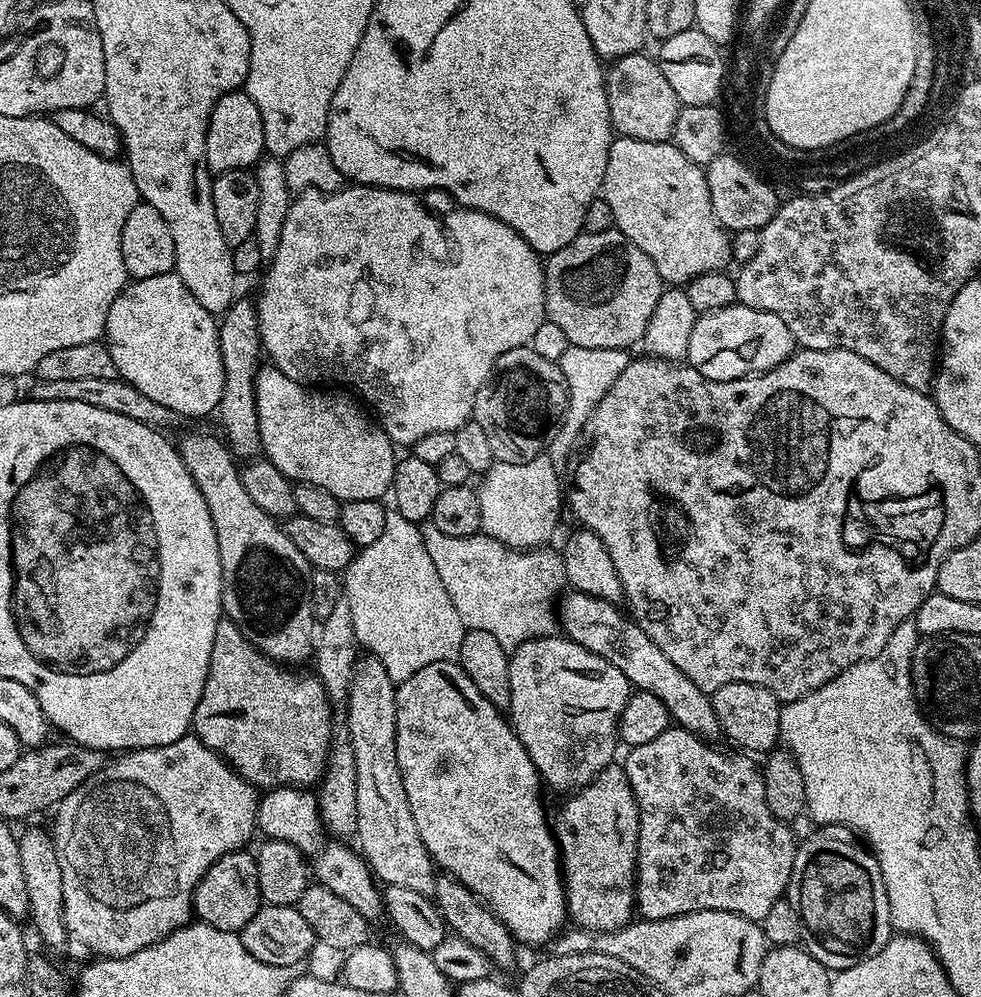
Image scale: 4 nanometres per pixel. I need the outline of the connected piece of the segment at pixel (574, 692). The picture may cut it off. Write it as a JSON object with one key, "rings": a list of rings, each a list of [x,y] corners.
{"rings":[[[563,634],[528,640],[508,658],[510,666],[510,702],[506,709],[512,729],[540,771],[541,781],[556,792],[579,792],[613,763],[618,745],[620,715],[634,689],[626,674],[606,658],[578,646]]]}

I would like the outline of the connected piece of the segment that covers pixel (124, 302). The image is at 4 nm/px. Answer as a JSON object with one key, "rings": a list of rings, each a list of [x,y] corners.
{"rings":[[[175,271],[125,284],[118,298],[114,298],[114,306],[110,306],[104,336],[110,358],[114,358],[114,366],[118,366],[119,379],[134,386],[134,390],[146,394],[146,398],[154,398],[158,406],[166,406],[180,418],[208,416],[211,412],[213,415],[219,409],[224,389],[224,367],[218,320],[213,313],[198,306],[198,298],[186,290]]]}

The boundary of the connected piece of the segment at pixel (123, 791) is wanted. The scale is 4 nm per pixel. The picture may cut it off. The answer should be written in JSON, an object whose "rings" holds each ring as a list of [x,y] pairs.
{"rings":[[[189,734],[178,738],[178,742],[170,742],[170,746],[158,746],[157,748],[138,748],[135,750],[125,751],[117,760],[109,759],[105,763],[104,767],[97,770],[92,776],[86,778],[84,782],[77,786],[76,789],[71,790],[66,794],[64,798],[56,804],[54,813],[56,817],[52,820],[52,828],[50,827],[50,837],[52,839],[52,845],[56,848],[58,854],[58,867],[62,870],[62,906],[64,907],[64,925],[68,931],[69,937],[76,938],[76,936],[96,936],[96,953],[95,955],[100,958],[107,958],[109,960],[117,960],[123,956],[129,956],[134,954],[138,950],[150,947],[151,944],[157,944],[158,941],[166,939],[174,930],[184,928],[187,924],[193,923],[194,909],[192,906],[192,896],[196,892],[198,882],[206,874],[206,870],[210,870],[210,866],[214,866],[214,862],[218,862],[218,858],[222,858],[226,854],[231,852],[241,851],[245,847],[244,844],[251,838],[252,832],[257,831],[256,827],[256,805],[258,803],[257,789],[253,788],[248,781],[244,780],[239,774],[237,774],[235,768],[224,759],[223,756],[219,756],[214,750],[210,750],[205,744],[200,741],[194,734]]]}

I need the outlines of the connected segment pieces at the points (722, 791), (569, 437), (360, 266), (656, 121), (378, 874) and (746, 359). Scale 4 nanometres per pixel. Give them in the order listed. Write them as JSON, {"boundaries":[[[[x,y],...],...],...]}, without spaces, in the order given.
{"boundaries":[[[[670,726],[665,732],[658,734],[658,738],[654,738],[651,742],[642,742],[642,746],[631,746],[627,751],[628,757],[622,760],[622,767],[634,790],[634,798],[638,802],[640,811],[636,855],[636,912],[645,920],[665,920],[671,916],[681,916],[698,910],[722,910],[762,922],[770,906],[774,906],[774,902],[778,902],[787,893],[790,874],[794,870],[798,840],[797,837],[792,837],[792,832],[788,829],[791,827],[785,821],[770,814],[770,806],[766,806],[764,774],[758,764],[752,761],[755,759],[748,754],[731,756],[728,752],[719,752],[709,741],[701,740],[699,736],[679,726]]],[[[569,345],[558,361],[563,377],[566,378],[568,388],[568,410],[564,415],[564,425],[546,449],[553,466],[559,470],[565,469],[570,454],[578,440],[578,436],[587,427],[590,414],[602,400],[610,386],[618,380],[619,374],[628,365],[628,356],[623,349],[594,350],[588,347],[574,347]]],[[[349,183],[336,192],[319,192],[316,188],[308,188],[305,192],[299,193],[293,199],[290,210],[286,214],[286,222],[282,225],[282,238],[278,238],[278,250],[274,254],[274,258],[267,261],[266,271],[263,273],[263,276],[265,275],[264,285],[260,288],[260,297],[255,297],[254,300],[256,313],[258,314],[258,326],[260,327],[260,343],[263,351],[266,353],[267,359],[268,356],[272,359],[269,360],[271,367],[282,370],[282,374],[286,374],[286,378],[294,378],[294,382],[305,386],[340,386],[336,384],[345,384],[346,387],[353,388],[357,392],[355,395],[371,409],[380,427],[384,429],[385,434],[392,439],[393,445],[396,446],[401,446],[400,444],[411,446],[418,442],[418,438],[426,438],[426,434],[434,434],[438,430],[455,432],[456,429],[462,427],[468,420],[472,419],[472,407],[476,401],[476,396],[479,394],[481,388],[492,379],[492,373],[496,367],[498,358],[502,358],[502,354],[506,354],[506,350],[525,347],[531,341],[534,332],[538,330],[539,324],[546,319],[544,311],[544,266],[541,257],[514,229],[506,226],[506,222],[502,222],[497,216],[479,212],[473,208],[456,206],[453,207],[453,212],[446,213],[444,217],[435,216],[420,200],[423,199],[411,192],[399,192],[393,188],[375,188],[369,184],[354,183]]],[[[639,51],[611,61],[604,77],[610,118],[613,129],[619,135],[662,144],[671,141],[674,122],[678,122],[682,105],[670,82],[666,82],[666,74],[662,74],[659,63],[644,55],[643,51]]],[[[364,654],[356,661],[348,691],[348,733],[354,746],[356,789],[358,790],[358,822],[355,839],[360,839],[358,851],[372,869],[373,876],[384,886],[410,886],[418,894],[432,896],[436,891],[437,869],[432,856],[426,850],[422,838],[418,838],[418,826],[414,826],[414,814],[410,814],[410,802],[406,802],[406,786],[402,786],[402,774],[396,753],[396,690],[386,666],[371,654]]],[[[737,302],[722,310],[697,315],[694,330],[690,330],[686,364],[706,378],[726,382],[777,368],[789,360],[797,348],[786,322],[782,322],[778,314],[754,310]]]]}

